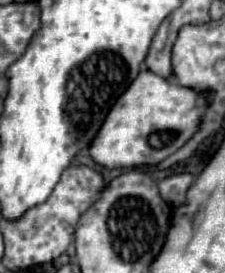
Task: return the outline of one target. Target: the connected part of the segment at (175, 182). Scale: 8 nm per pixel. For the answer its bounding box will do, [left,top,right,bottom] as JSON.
[159,172,193,206]

